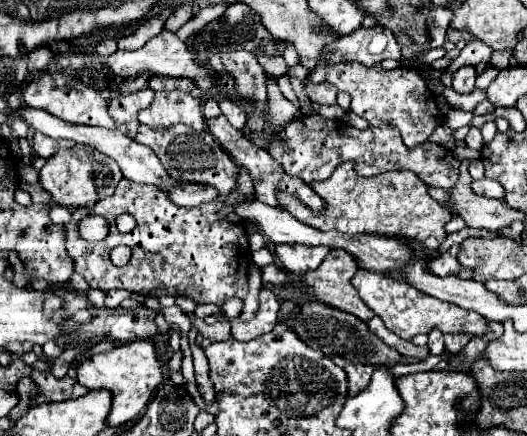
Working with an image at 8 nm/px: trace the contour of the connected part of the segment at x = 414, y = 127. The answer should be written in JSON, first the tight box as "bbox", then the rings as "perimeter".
{"bbox":[305,62,441,148],"perimeter":[[[347,62],[315,68],[305,78],[305,86],[317,86],[323,82],[335,86],[337,90],[349,92],[349,96],[353,98],[353,112],[367,118],[371,126],[381,124],[395,126],[401,132],[407,148],[423,144],[433,134],[433,128],[441,124],[441,112],[437,100],[433,98],[431,90],[427,90],[427,84],[419,76],[419,72],[411,66],[397,66],[395,70],[383,70],[381,66],[367,68],[359,62]]]}

